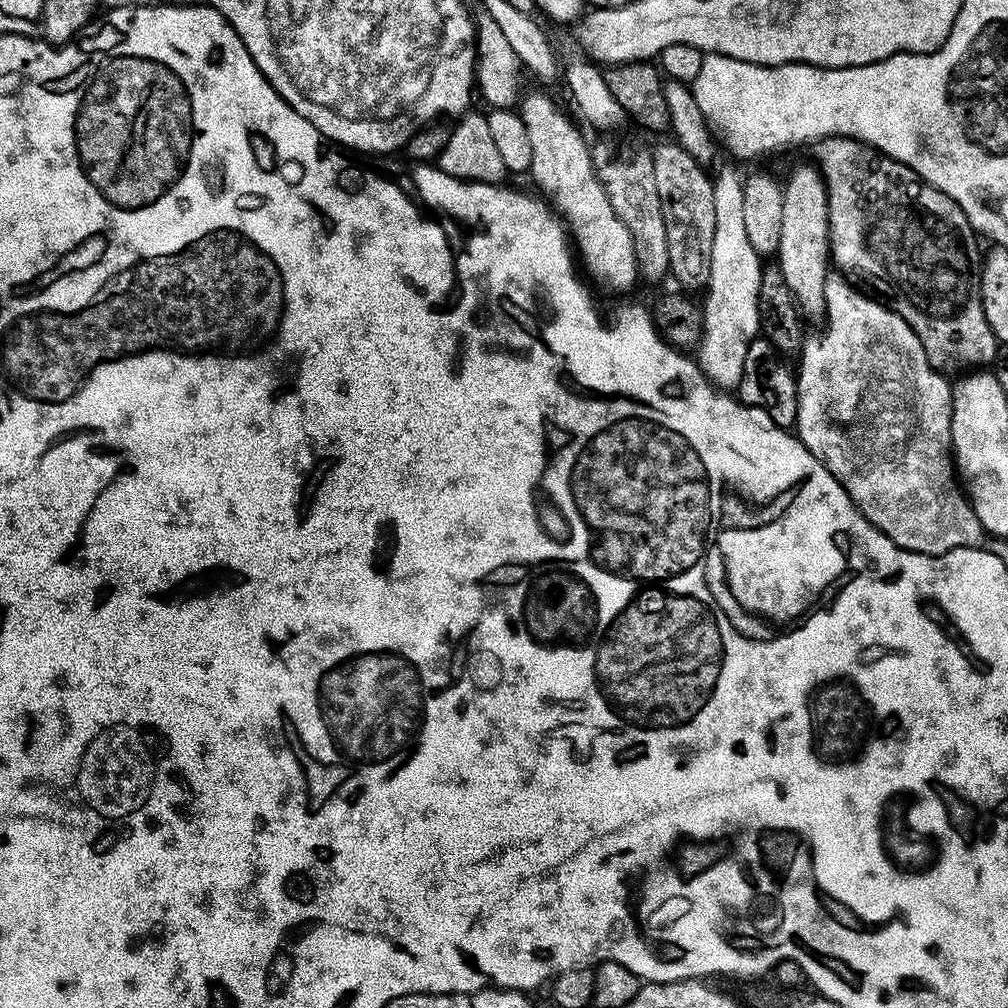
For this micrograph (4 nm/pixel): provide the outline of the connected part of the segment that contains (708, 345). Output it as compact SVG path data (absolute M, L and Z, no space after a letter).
M724 168L712 181L714 196L714 246L710 246L708 297L702 300L704 334L700 337L698 363L709 384L720 390L739 389L746 350L760 332L758 286L762 271L761 253L750 246L742 211L744 181L741 173Z

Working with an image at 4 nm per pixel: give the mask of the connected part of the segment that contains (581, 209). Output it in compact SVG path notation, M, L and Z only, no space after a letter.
M532 92L523 100L524 97L519 101L518 111L522 122L526 122L526 134L530 138L530 177L541 188L543 199L564 221L579 267L586 276L588 271L587 279L612 292L626 291L638 280L634 238L630 238L630 230L626 230L618 214L614 214L614 206L610 206L606 190L602 190L602 182L598 182L589 141L584 141L583 134L571 120L542 93Z

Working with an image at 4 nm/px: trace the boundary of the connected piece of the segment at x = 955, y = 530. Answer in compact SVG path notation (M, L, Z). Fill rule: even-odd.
M828 274L824 279L824 310L822 316L824 333L821 336L809 335L801 344L798 353L800 372L798 368L795 373L796 422L794 425L795 431L798 433L798 439L808 447L810 454L814 454L814 458L823 462L824 467L830 470L830 474L834 474L834 478L844 487L856 509L873 526L882 530L882 534L886 534L886 538L893 540L898 547L927 556L941 556L955 548L981 547L986 540L984 527L982 522L978 522L978 514L974 514L972 504L968 501L954 467L952 454L953 385L950 383L949 377L930 366L930 362L926 358L926 350L922 350L922 342L918 338L918 334L914 334L912 327L898 313L893 312L887 303L881 302L871 295L868 295L869 297L863 296L859 292L861 289L849 283L843 275L835 275Z

